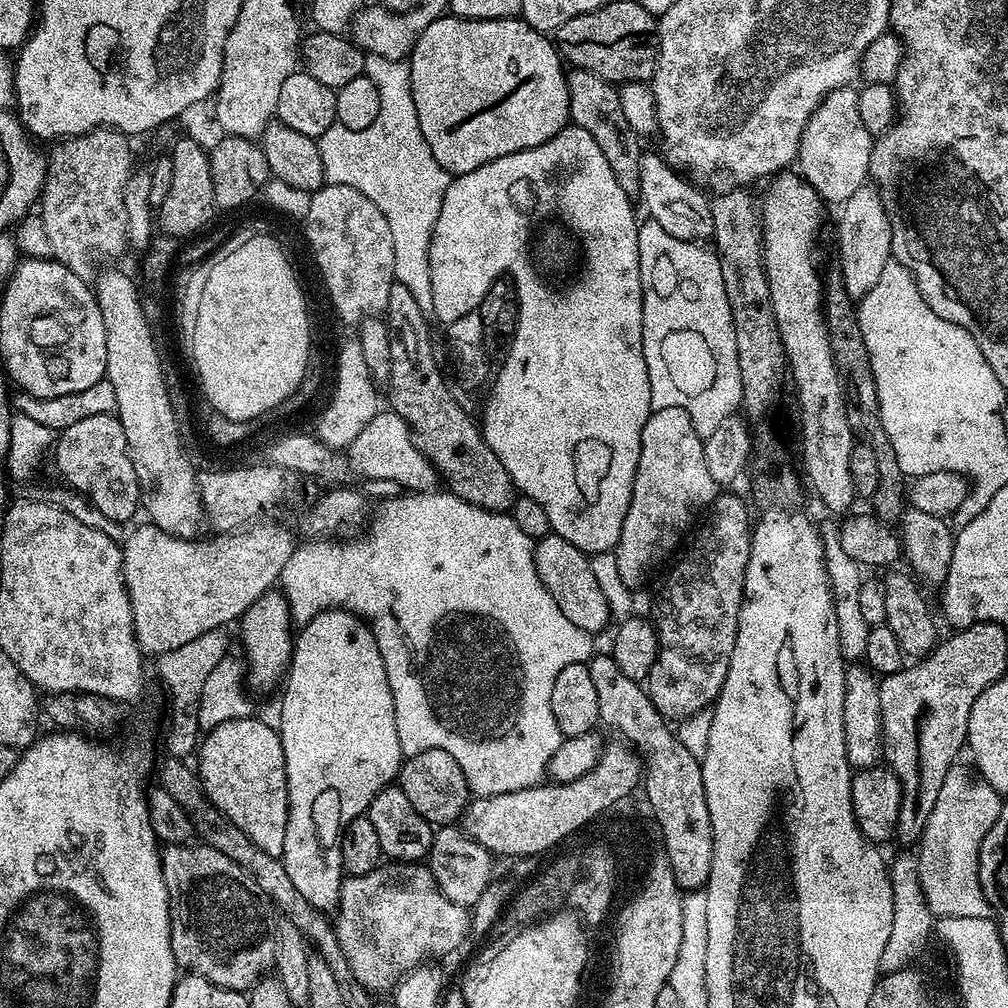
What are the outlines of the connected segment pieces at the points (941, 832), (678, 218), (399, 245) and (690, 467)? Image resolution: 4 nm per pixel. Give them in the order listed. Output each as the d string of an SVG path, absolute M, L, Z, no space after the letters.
M953 766L938 790L938 802L918 838L920 882L933 917L965 916L986 918L992 908L980 885L980 847L982 838L990 834L990 826L998 822L1005 801L983 778L971 780L960 766Z
M645 151L640 157L640 190L638 200L644 203L647 215L666 234L674 234L674 238L693 242L707 241L712 234L712 206L709 197L704 197L691 179L683 180L681 173L669 165L667 159L659 151Z
M365 55L364 75L378 86L378 118L366 130L346 130L346 126L332 124L319 137L324 141L324 154L328 156L328 171L324 179L330 184L354 186L386 218L390 224L390 238L394 238L394 270L395 283L406 286L410 295L418 302L418 310L431 314L434 310L434 290L430 290L430 238L434 230L434 222L438 222L438 210L442 210L442 198L450 183L450 174L430 154L430 146L426 146L426 138L422 138L422 130L418 126L418 112L414 110L414 94L410 90L410 70L408 60L395 60L381 56Z
M658 408L653 411L652 415L649 416L646 426L642 430L642 446L640 447L640 457L638 458L638 470L636 471L636 477L632 483L632 501L630 506L626 510L626 522L622 522L622 534L618 538L614 553L617 556L619 577L622 578L626 586L631 590L638 589L640 583L648 576L648 571L675 546L680 540L680 535L687 530L692 524L692 519L699 514L700 511L703 513L705 510L711 509L713 502L716 501L718 495L718 485L714 474L710 474L709 467L706 466L706 454L704 453L704 440L701 436L696 433L694 426L690 422L690 418L686 414L686 410L681 408Z

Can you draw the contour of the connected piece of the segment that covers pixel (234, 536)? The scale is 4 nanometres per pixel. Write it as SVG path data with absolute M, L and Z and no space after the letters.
M144 522L141 528L136 528L129 534L128 541L123 541L122 544L124 554L122 558L122 570L124 571L124 585L128 591L128 598L130 600L134 634L136 635L136 641L138 642L141 653L147 654L152 658L157 658L162 654L166 654L167 651L175 650L188 642L193 642L194 638L198 638L199 635L205 634L207 631L230 625L231 620L232 623L239 621L244 611L249 608L259 596L269 592L273 585L279 581L286 562L290 562L290 554L294 550L294 543L292 544L291 534L288 533L282 525L264 523L265 522L256 522L251 526L245 527L243 530L237 530L227 534L216 534L211 537L213 540L200 540L201 538L198 538L192 541L183 536L171 536L151 522Z

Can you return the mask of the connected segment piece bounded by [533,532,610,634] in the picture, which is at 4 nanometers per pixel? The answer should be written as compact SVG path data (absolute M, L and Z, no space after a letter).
M551 532L537 541L533 556L538 576L562 614L570 618L574 626L593 634L599 634L607 626L608 620L610 621L610 613L606 597L601 587L598 586L597 579L594 578L591 562L586 553L578 550L578 546L574 546L560 535Z

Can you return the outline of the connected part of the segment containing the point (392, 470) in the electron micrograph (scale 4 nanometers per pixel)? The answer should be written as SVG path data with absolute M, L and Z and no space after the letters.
M380 410L366 423L358 436L346 447L348 467L360 478L389 479L401 484L404 490L426 492L435 489L438 484L436 468L422 454L422 450L412 439L408 423L391 410Z

